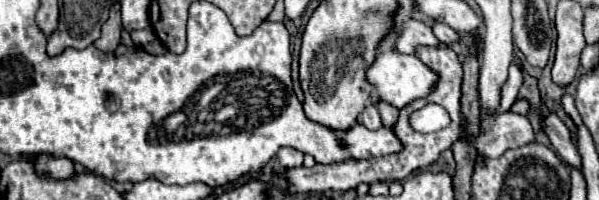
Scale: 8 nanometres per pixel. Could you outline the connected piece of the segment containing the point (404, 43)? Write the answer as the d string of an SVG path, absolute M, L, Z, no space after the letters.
M408 20L402 26L402 32L396 38L396 50L404 54L412 54L416 46L440 46L442 42L436 40L432 30L422 24L420 20Z

